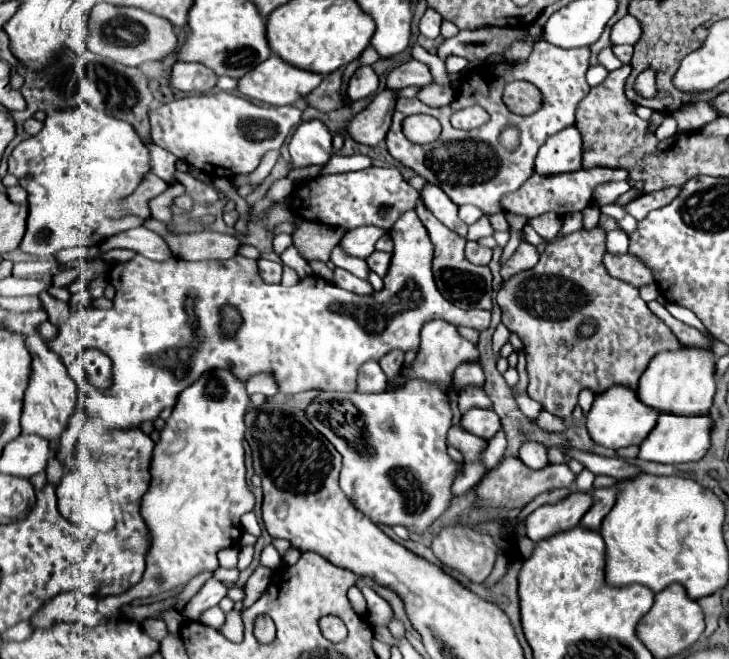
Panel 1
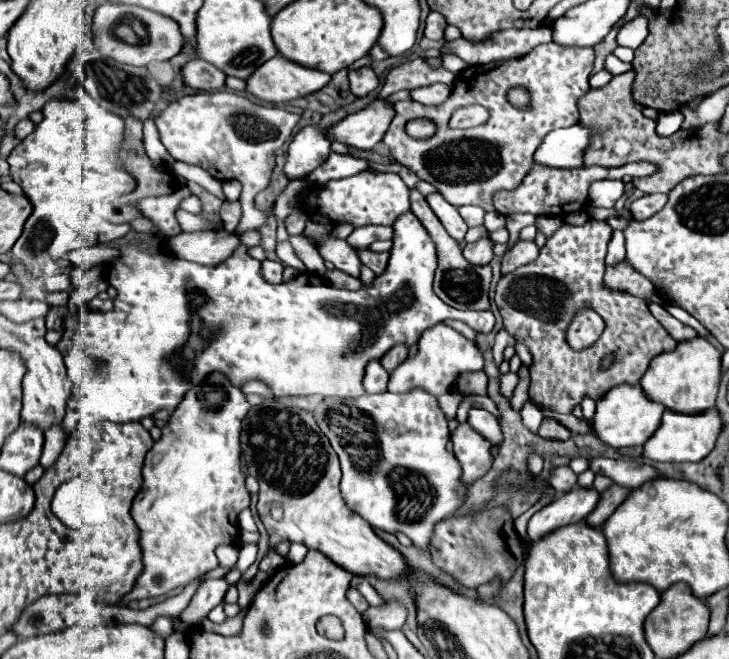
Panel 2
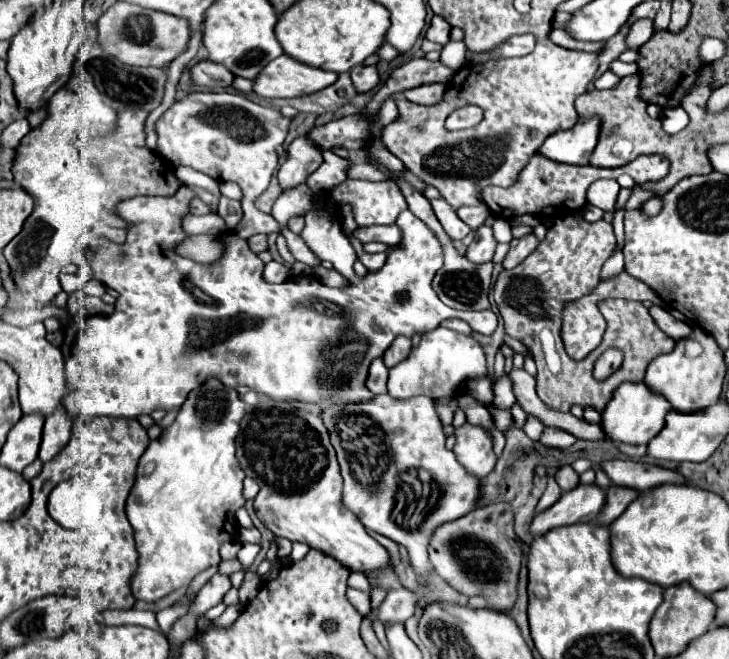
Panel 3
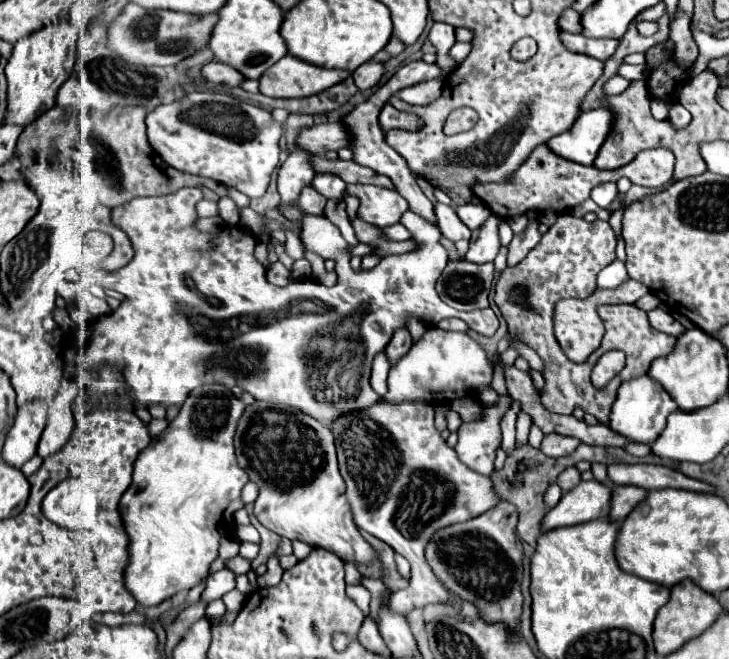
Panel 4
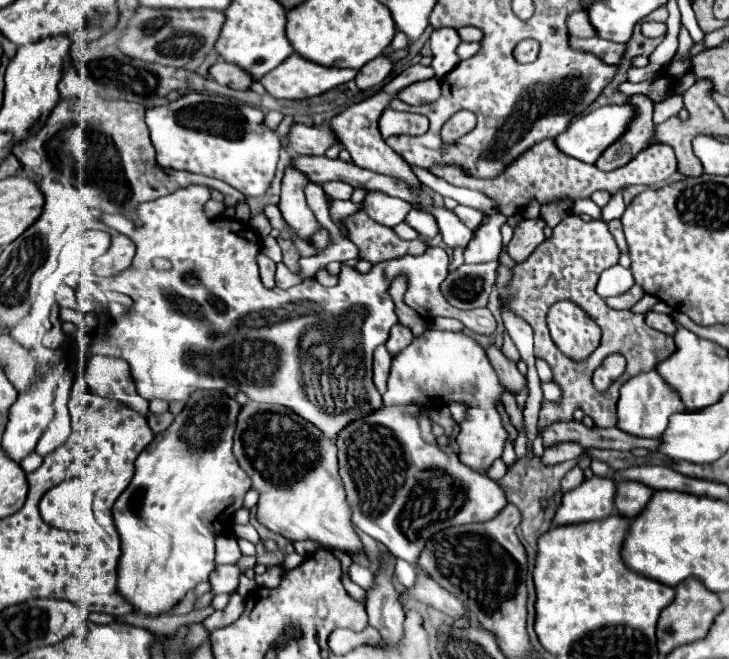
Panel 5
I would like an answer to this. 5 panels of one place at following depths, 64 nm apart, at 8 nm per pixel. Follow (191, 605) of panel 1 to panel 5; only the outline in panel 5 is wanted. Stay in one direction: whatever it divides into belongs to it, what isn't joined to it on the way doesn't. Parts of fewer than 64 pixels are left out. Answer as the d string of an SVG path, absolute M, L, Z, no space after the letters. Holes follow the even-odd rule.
M216 566L214 572L210 574L212 592L214 594L234 592L238 588L238 576L240 576L240 568L238 566Z

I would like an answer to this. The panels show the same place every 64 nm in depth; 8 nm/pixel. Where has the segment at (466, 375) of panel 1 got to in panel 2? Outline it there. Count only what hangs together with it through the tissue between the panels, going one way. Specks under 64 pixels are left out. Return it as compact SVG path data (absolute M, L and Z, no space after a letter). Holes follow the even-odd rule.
M466 372L456 380L454 390L460 392L462 396L470 396L470 394L486 396L486 386L488 386L488 380L484 372Z

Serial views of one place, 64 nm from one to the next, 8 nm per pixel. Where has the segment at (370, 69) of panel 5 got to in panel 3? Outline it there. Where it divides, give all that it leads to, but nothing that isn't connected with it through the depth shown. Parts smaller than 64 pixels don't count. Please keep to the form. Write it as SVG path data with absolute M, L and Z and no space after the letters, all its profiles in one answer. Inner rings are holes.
M360 64L360 66L350 70L350 76L352 76L352 82L354 82L358 92L368 92L368 90L372 90L380 82L376 66L362 66Z

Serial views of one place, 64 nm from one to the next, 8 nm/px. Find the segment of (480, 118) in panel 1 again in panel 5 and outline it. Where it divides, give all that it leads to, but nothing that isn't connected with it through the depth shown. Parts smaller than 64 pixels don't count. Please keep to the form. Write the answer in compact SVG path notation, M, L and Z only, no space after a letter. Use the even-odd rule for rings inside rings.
M456 112L444 126L442 126L442 142L444 144L454 144L458 138L462 138L464 134L472 132L472 128L476 126L476 116L472 116L472 112Z

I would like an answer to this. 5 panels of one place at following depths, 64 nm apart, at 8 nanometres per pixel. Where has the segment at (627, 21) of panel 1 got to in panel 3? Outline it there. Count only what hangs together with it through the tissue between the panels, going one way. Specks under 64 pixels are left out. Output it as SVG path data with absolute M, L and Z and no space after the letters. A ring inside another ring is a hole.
M638 20L630 26L630 34L628 34L628 46L638 50L640 44L648 42L650 36L654 34L654 22L652 20Z

